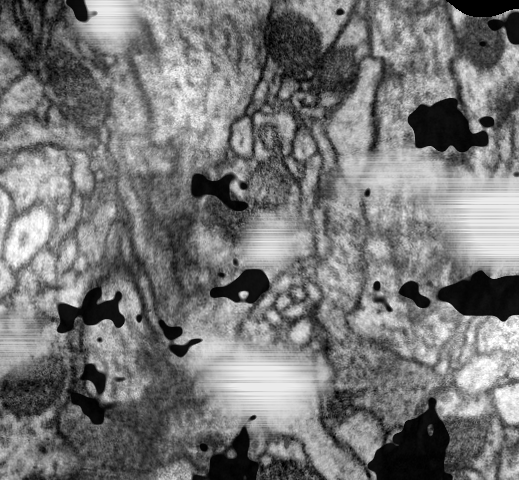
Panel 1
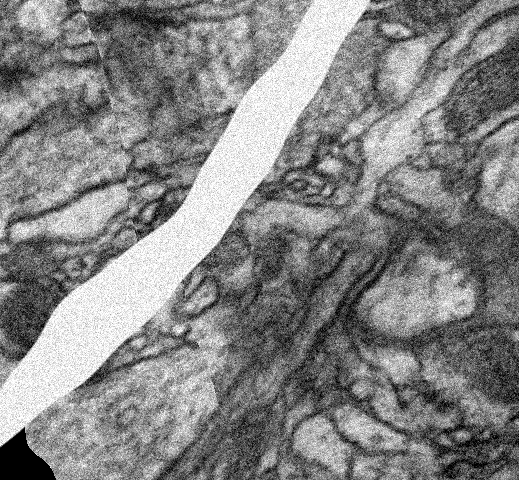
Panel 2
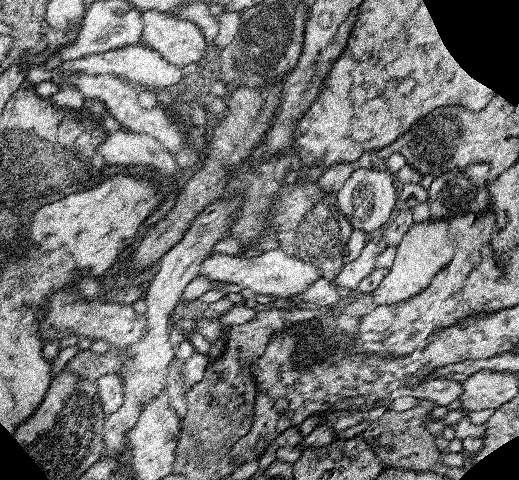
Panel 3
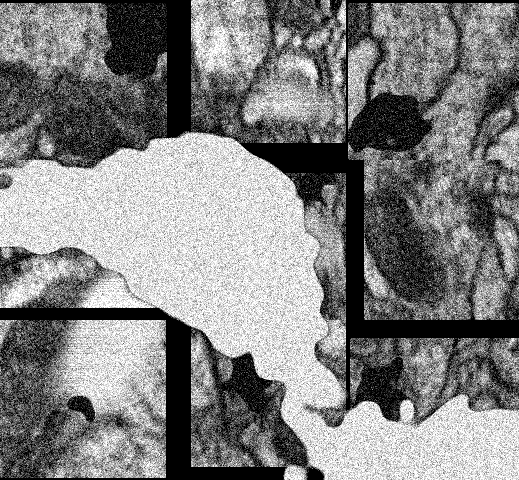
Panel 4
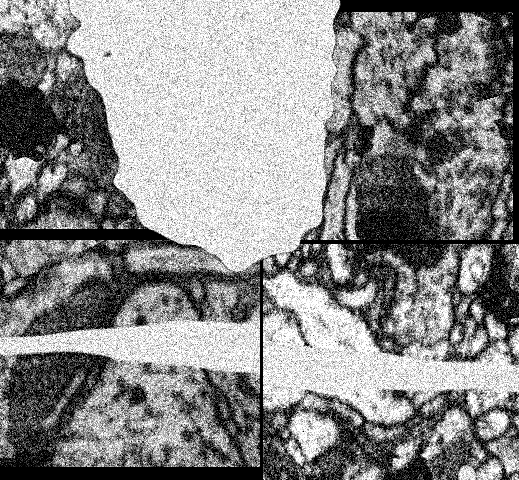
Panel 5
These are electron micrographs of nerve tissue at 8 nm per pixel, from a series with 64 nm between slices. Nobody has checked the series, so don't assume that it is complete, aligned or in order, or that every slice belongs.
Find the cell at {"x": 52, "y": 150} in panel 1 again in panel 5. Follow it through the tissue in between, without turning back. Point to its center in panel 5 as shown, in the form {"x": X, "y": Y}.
{"x": 23, "y": 163}

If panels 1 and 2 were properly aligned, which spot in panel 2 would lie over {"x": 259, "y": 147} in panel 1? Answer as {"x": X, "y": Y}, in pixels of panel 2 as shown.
{"x": 197, "y": 278}

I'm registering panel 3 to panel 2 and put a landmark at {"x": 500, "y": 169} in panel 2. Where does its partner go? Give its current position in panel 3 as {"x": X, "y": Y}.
{"x": 20, "y": 360}

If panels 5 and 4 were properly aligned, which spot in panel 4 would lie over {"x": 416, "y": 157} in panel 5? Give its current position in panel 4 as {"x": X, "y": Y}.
{"x": 405, "y": 182}

